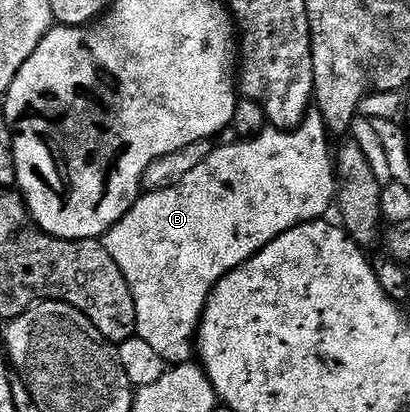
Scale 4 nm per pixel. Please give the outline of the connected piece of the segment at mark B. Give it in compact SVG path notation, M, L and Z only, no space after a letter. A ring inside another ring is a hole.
M312 109L293 131L269 129L253 139L235 141L229 147L217 146L194 173L186 173L183 183L141 194L119 223L102 236L106 253L114 257L118 269L122 269L122 277L126 277L126 285L130 285L136 310L136 335L151 345L165 364L193 362L200 319L208 296L220 281L282 233L300 223L323 219L328 210L333 210L338 176L328 139L330 132L323 117Z

